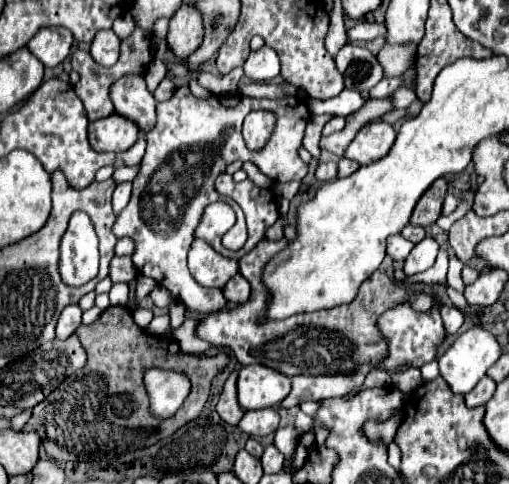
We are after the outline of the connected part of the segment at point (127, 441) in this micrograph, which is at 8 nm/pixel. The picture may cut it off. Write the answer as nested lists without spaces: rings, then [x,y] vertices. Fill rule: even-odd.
[[[108,307],[92,325],[80,325],[76,335],[88,353],[88,363],[38,403],[24,425],[24,431],[36,431],[40,435],[48,457],[62,463],[120,457],[138,447],[138,433],[140,449],[150,441],[170,437],[200,415],[210,393],[212,377],[230,361],[226,353],[224,357],[218,355],[208,361],[202,355],[180,351],[174,337],[150,335],[140,329],[132,319],[132,311],[126,307]],[[150,367],[182,371],[192,381],[192,393],[168,421],[158,421],[148,411],[148,395],[142,377]]]

